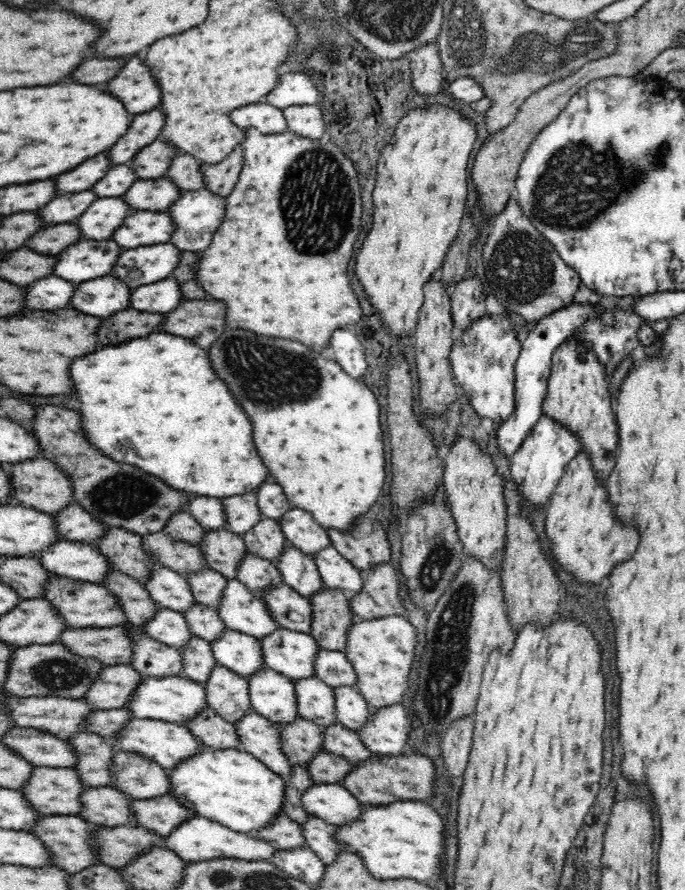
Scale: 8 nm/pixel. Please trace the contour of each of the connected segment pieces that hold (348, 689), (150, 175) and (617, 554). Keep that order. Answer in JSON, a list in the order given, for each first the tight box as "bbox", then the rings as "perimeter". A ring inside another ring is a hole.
[{"bbox":[332,685,372,731],"perimeter":[[[356,685],[336,686],[332,691],[334,691],[334,716],[337,722],[353,731],[362,730],[368,718],[372,716],[372,708]]]},{"bbox":[129,139,179,179],"perimeter":[[[156,139],[152,144],[140,148],[140,153],[129,162],[130,168],[140,179],[156,179],[166,177],[172,160],[179,154],[174,146]]]},{"bbox":[545,450,638,584],"perimeter":[[[581,450],[566,465],[547,507],[545,532],[551,540],[556,564],[585,584],[598,584],[618,562],[628,560],[638,546],[638,530],[624,526],[614,516],[606,484],[596,479],[596,471],[586,451]]]}]

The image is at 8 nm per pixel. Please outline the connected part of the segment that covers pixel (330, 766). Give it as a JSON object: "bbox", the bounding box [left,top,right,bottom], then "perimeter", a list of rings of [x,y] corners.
{"bbox":[305,750,352,785],"perimeter":[[[322,750],[306,764],[305,768],[315,784],[342,785],[352,768],[352,763],[344,757]]]}

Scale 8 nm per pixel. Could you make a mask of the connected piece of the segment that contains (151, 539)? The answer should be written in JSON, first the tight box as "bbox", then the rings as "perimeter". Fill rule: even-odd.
{"bbox":[142,532,208,574],"perimeter":[[[162,532],[142,535],[142,547],[160,566],[179,573],[192,574],[208,567],[199,546],[176,541]]]}

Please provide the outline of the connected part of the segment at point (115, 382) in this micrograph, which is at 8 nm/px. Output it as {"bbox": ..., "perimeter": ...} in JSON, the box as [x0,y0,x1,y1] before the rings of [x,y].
{"bbox":[70,330,270,498],"perimeter":[[[161,330],[150,334],[148,338],[136,338],[136,340],[126,342],[126,344],[120,344],[120,346],[108,346],[104,350],[98,350],[96,354],[88,354],[84,358],[78,358],[72,364],[70,370],[72,370],[74,382],[76,382],[76,394],[78,394],[78,400],[80,400],[82,424],[84,424],[84,430],[88,434],[88,440],[94,442],[112,460],[138,466],[140,470],[144,470],[148,474],[154,474],[154,476],[158,476],[158,479],[162,478],[162,481],[168,486],[172,486],[175,491],[190,493],[192,496],[222,498],[256,492],[258,486],[262,486],[266,480],[270,479],[268,472],[266,472],[266,466],[262,464],[262,458],[258,456],[258,452],[254,448],[250,418],[246,418],[246,412],[242,412],[242,406],[234,400],[234,396],[228,390],[228,386],[224,384],[224,380],[216,378],[216,372],[210,366],[208,352],[198,348],[190,340]]]}

